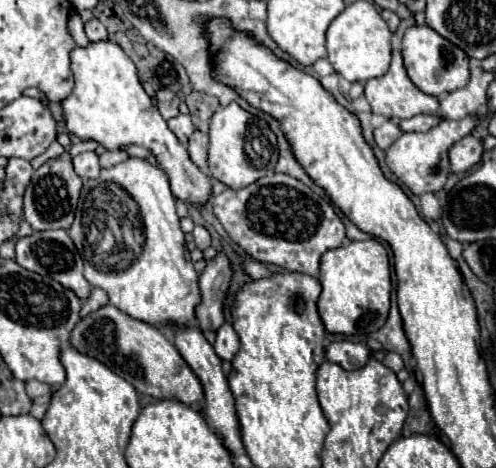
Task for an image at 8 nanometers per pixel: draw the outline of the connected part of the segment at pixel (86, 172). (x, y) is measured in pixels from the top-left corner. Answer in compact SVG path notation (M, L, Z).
M82 152L78 156L74 156L74 170L80 178L98 178L100 174L100 164L98 164L98 156L96 152Z

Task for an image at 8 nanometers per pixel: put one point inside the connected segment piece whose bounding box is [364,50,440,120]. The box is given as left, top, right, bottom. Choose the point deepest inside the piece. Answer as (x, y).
(393, 95)

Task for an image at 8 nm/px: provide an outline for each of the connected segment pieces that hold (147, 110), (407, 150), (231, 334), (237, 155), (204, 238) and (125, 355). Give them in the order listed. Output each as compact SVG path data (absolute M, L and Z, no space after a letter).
M106 40L88 44L86 48L74 48L70 58L76 86L72 96L60 102L68 132L82 140L94 140L110 152L130 144L144 146L156 156L160 168L170 178L170 190L174 198L182 200L186 206L202 208L212 194L212 178L190 160L186 148L172 134L150 96L144 92L136 74L136 66L132 60L128 60L124 50L118 44Z
M468 116L468 120L442 120L438 122L434 128L430 128L428 132L414 132L414 134L402 134L396 144L392 144L386 150L386 166L392 170L392 174L402 180L412 194L420 196L426 192L438 192L444 188L444 180L446 174L450 172L450 168L440 166L440 158L442 154L448 152L448 148L456 142L462 140L466 134L470 134L474 128L478 126L478 120L472 120L472 116Z
M224 322L216 332L214 350L222 360L232 360L236 356L236 348L240 348L240 340L236 340L236 332L230 322Z
M230 102L224 108L218 108L210 120L210 150L208 150L208 166L216 180L226 184L228 188L244 188L266 176L274 170L278 160L278 144L276 134L270 130L266 120L260 120L238 106L238 102Z
M196 226L192 234L194 234L196 248L200 248L200 250L206 250L206 248L210 246L210 234L208 234L208 230L206 230L206 228L202 228L202 226Z
M112 304L100 308L92 316L82 318L82 322L78 322L72 330L70 342L76 350L100 360L112 372L126 378L142 394L148 394L152 398L176 396L184 404L196 404L204 400L204 388L198 376L184 362L176 346L170 342L168 334L152 324L134 320Z

